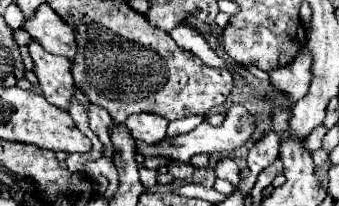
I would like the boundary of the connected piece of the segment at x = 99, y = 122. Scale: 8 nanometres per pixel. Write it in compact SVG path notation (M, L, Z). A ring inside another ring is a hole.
M88 103L88 121L90 121L90 129L104 143L104 157L112 159L112 145L108 139L108 123L112 123L112 121L110 121L108 111L104 111L104 107L100 107L96 103Z

